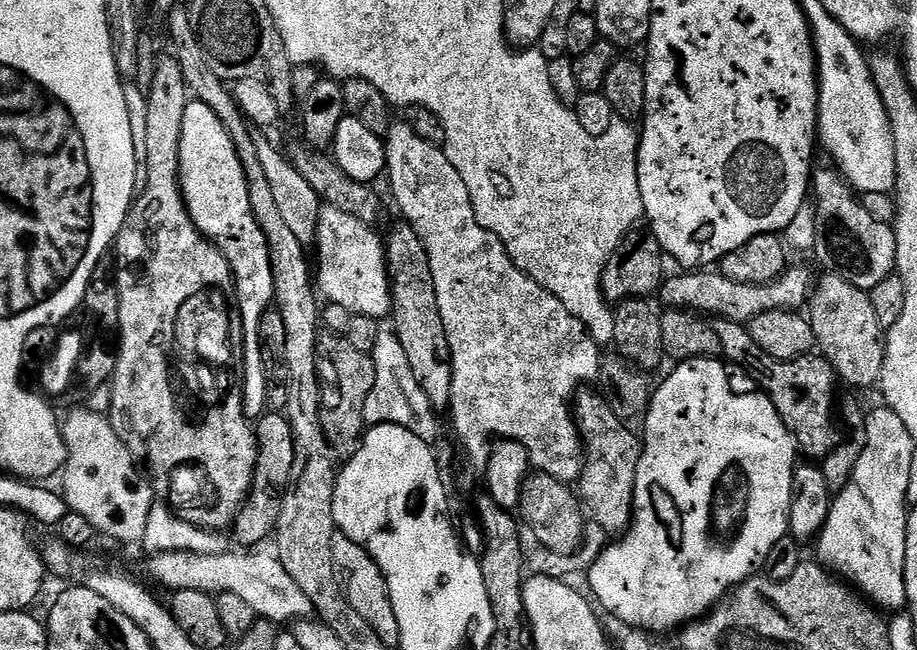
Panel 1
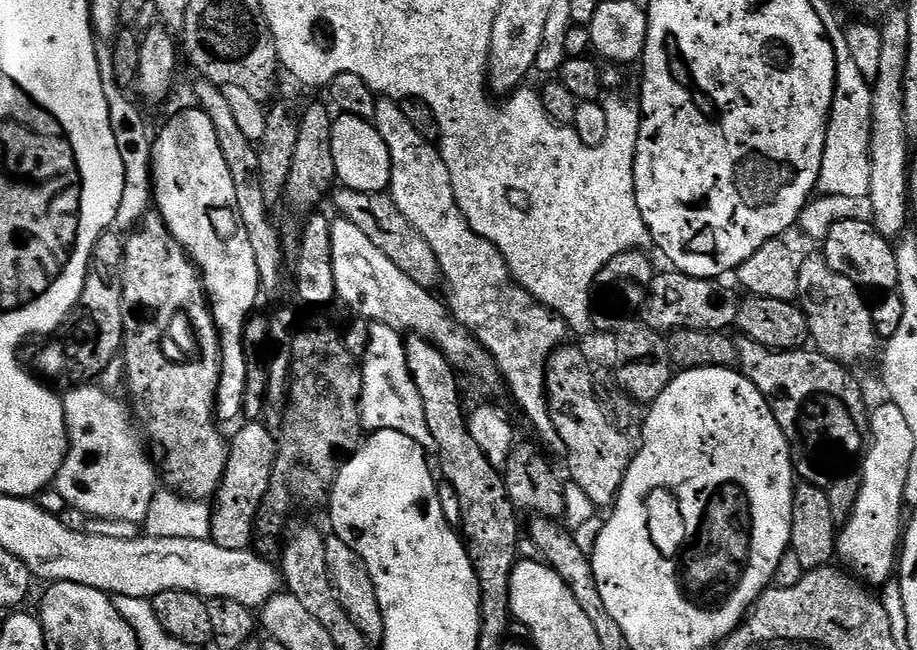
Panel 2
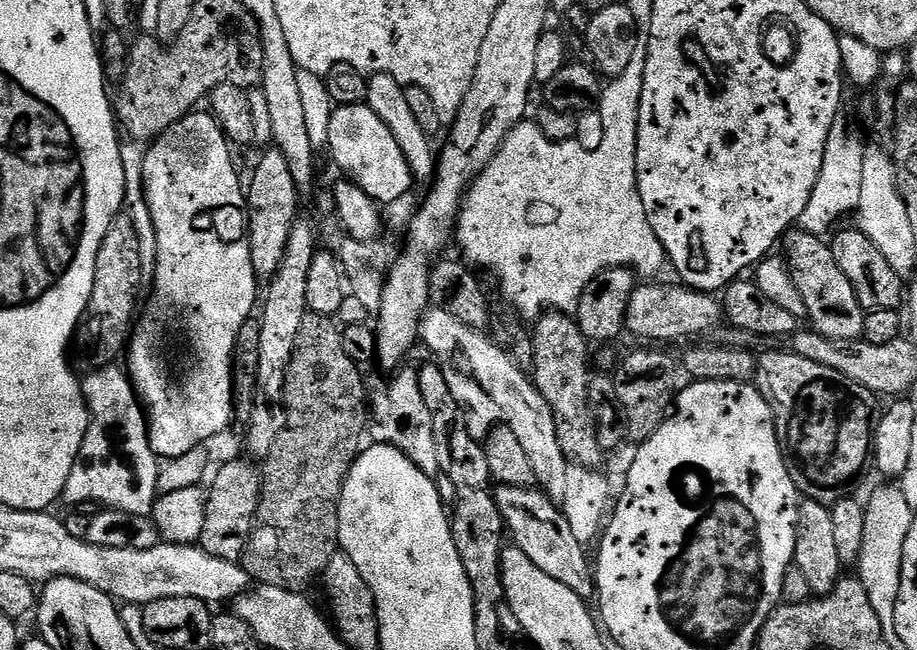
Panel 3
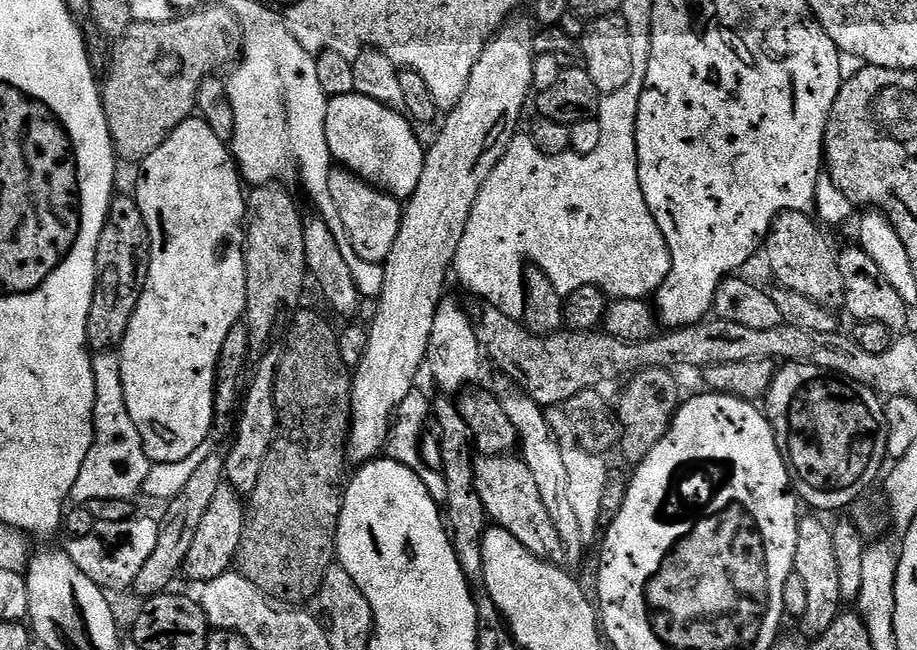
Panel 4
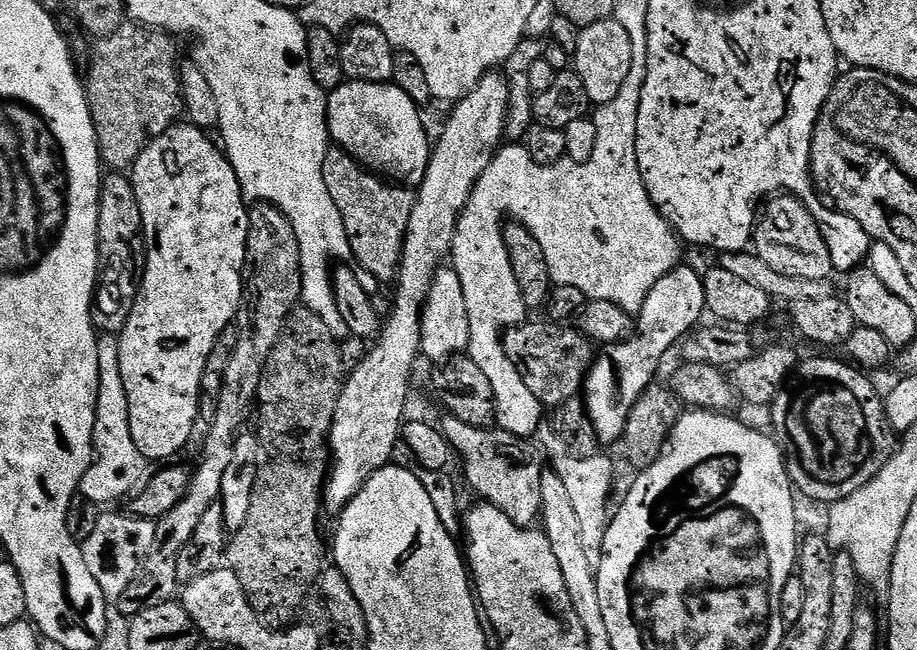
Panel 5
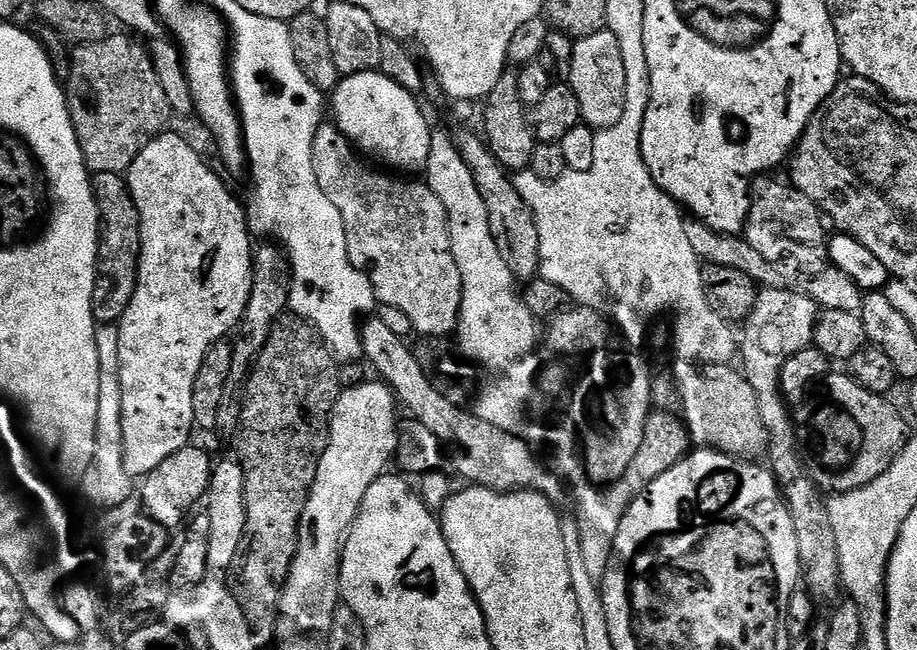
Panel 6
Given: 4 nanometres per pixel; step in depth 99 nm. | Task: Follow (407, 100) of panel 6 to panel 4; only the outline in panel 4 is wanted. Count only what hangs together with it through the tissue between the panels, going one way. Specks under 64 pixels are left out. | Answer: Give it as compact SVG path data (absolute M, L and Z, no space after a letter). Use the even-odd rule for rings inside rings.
M357 92L333 96L326 106L326 142L333 161L401 202L412 197L422 179L426 148L420 145L415 130L403 111Z

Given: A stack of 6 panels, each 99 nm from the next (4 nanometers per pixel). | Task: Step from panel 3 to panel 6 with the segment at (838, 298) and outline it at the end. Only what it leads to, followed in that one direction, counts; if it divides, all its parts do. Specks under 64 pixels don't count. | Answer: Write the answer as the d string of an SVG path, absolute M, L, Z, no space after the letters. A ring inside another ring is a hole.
M765 174L751 181L748 223L744 226L743 239L748 240L762 258L777 262L789 260L792 264L800 264L808 276L818 274L829 263L822 213L810 198L806 198L806 194L793 188L791 183L784 181L783 184L772 178Z

